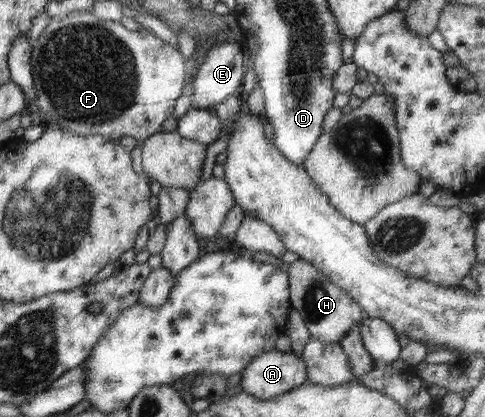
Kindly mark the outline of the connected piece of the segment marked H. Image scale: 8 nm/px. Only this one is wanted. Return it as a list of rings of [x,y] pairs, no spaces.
[[[304,259],[298,260],[290,265],[287,273],[290,277],[290,303],[301,313],[311,337],[340,344],[340,341],[348,335],[348,331],[367,316],[366,311],[338,285],[334,285],[324,273],[316,270],[316,267]]]

